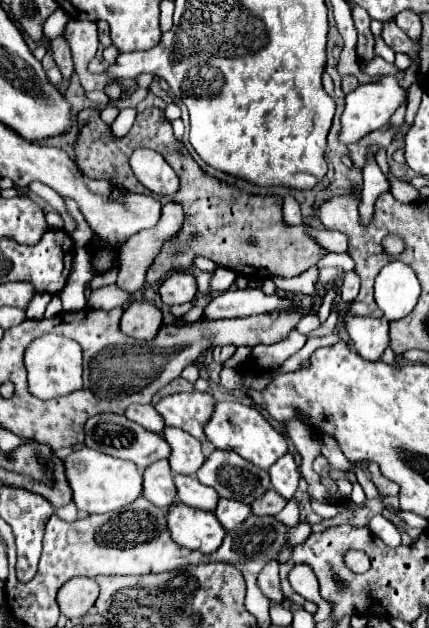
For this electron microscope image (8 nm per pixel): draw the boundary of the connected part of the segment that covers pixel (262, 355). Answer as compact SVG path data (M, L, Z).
M293 331L289 337L285 337L283 341L275 343L275 345L257 345L253 349L253 357L255 361L265 367L265 369L277 369L283 365L285 359L289 359L295 351L299 351L305 343L307 343L307 335L301 335L297 331Z

